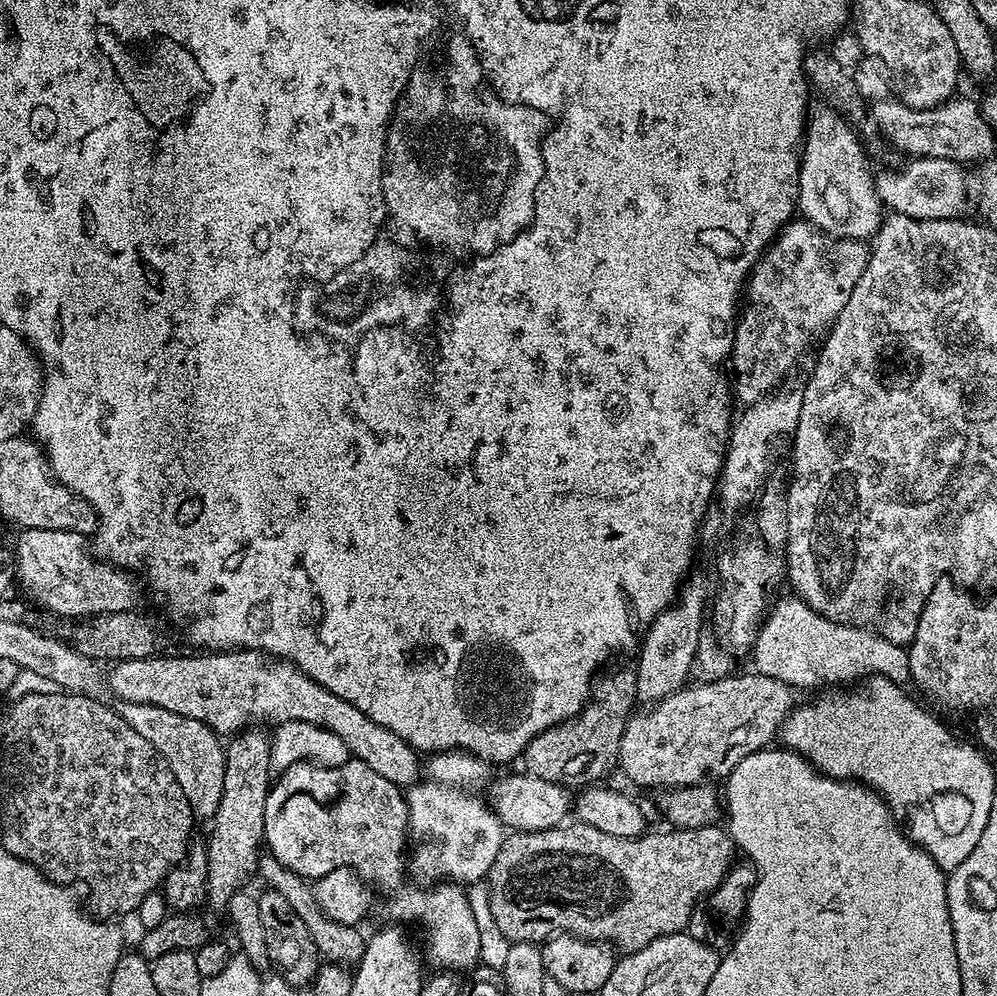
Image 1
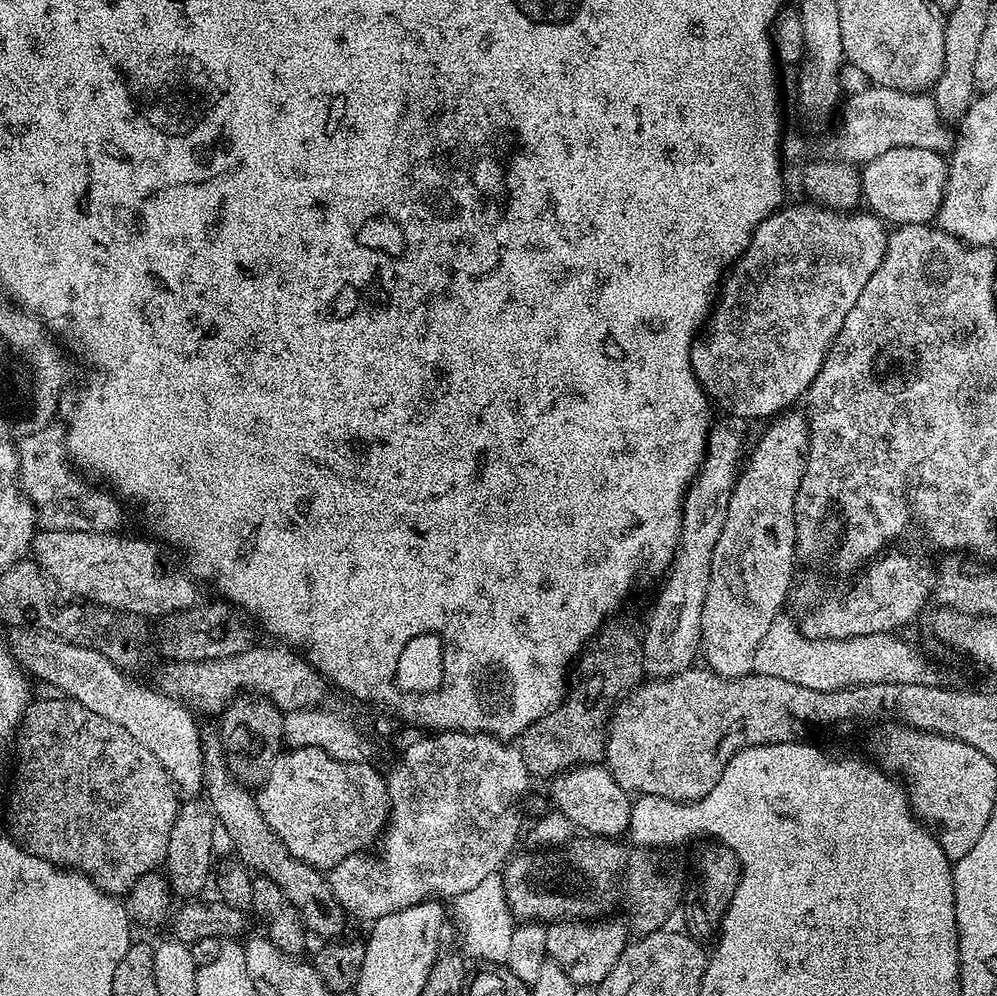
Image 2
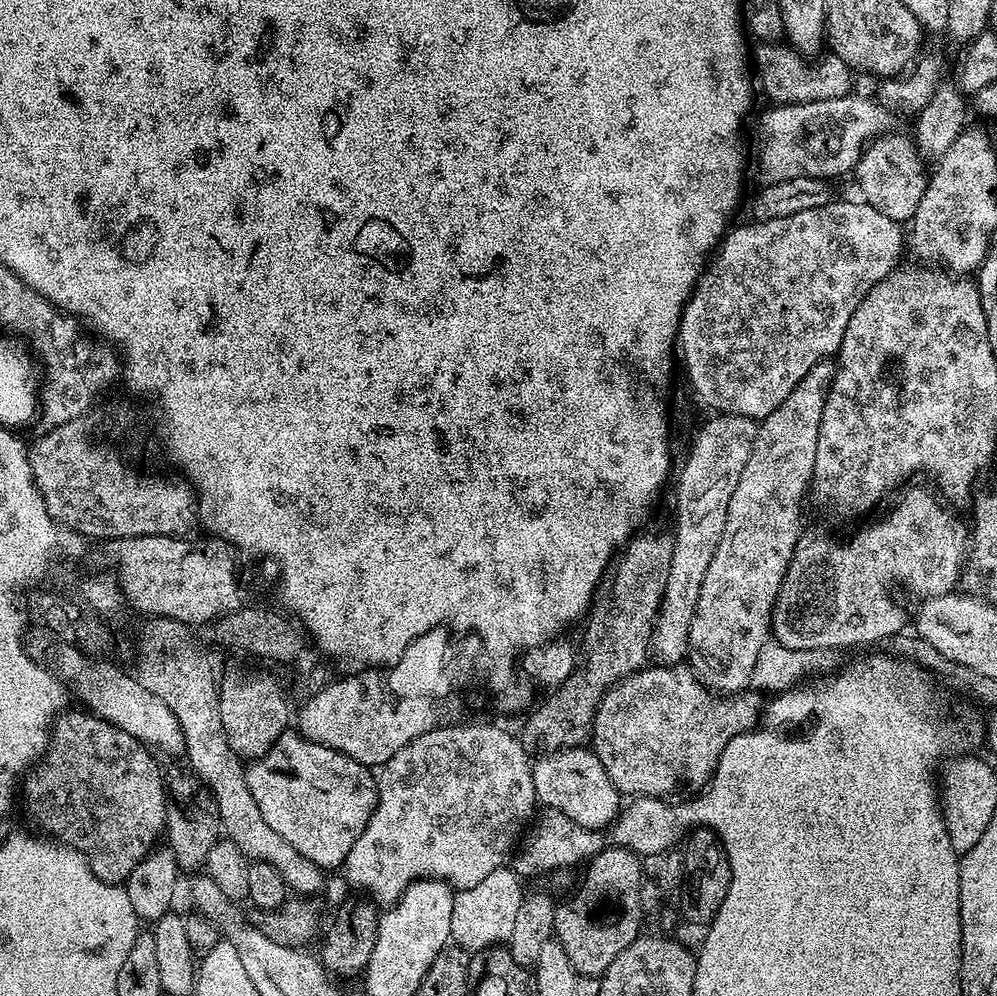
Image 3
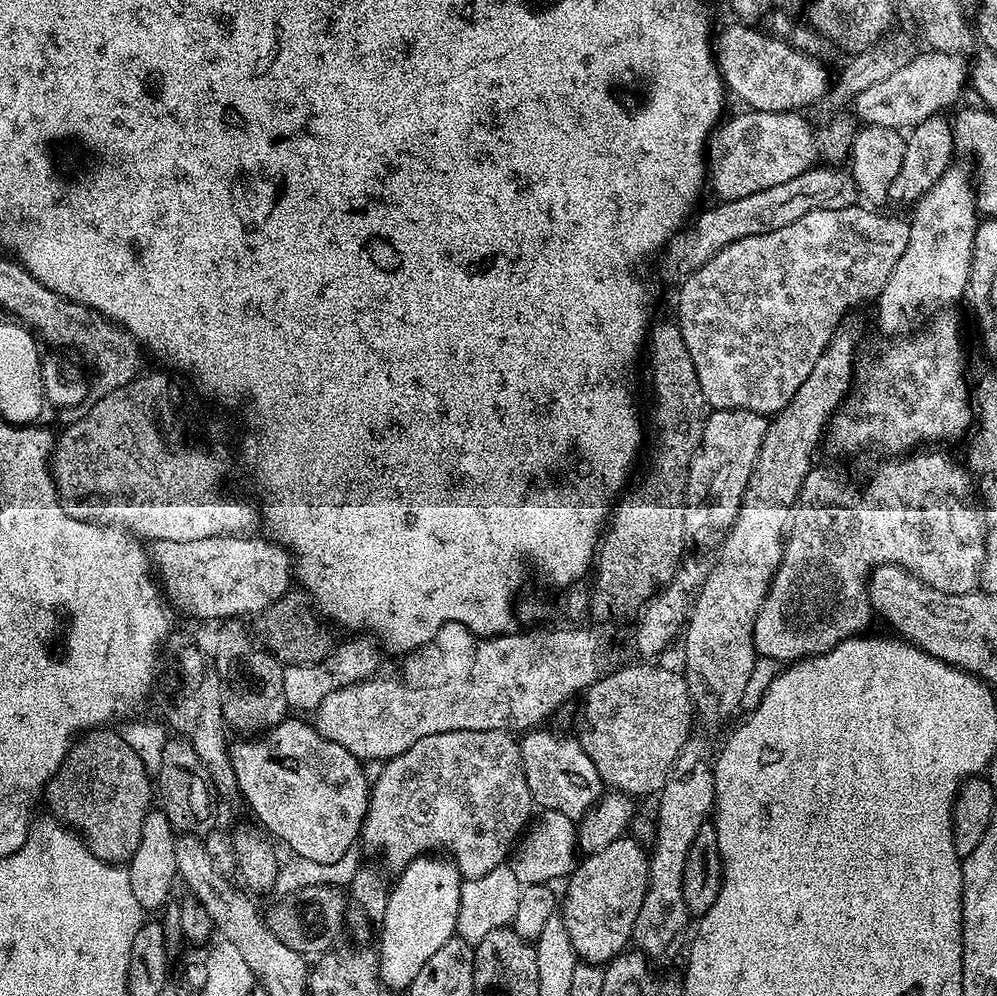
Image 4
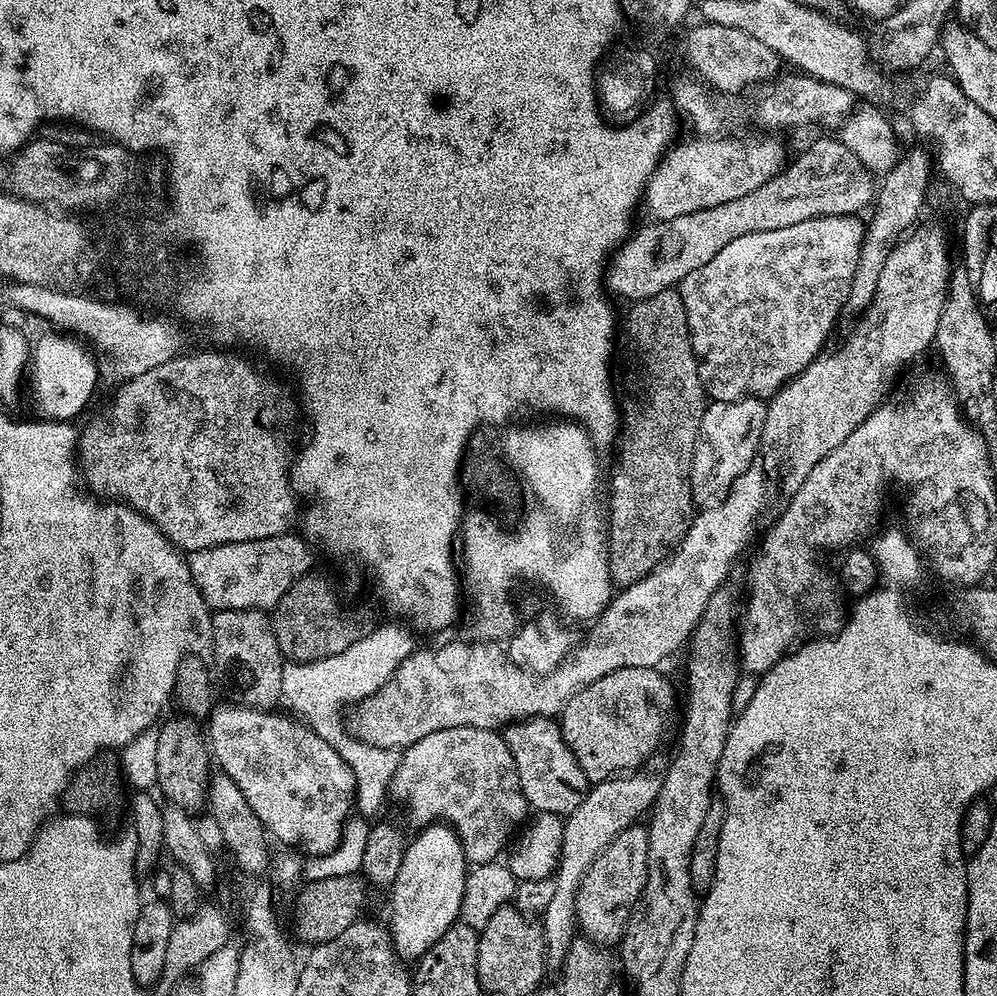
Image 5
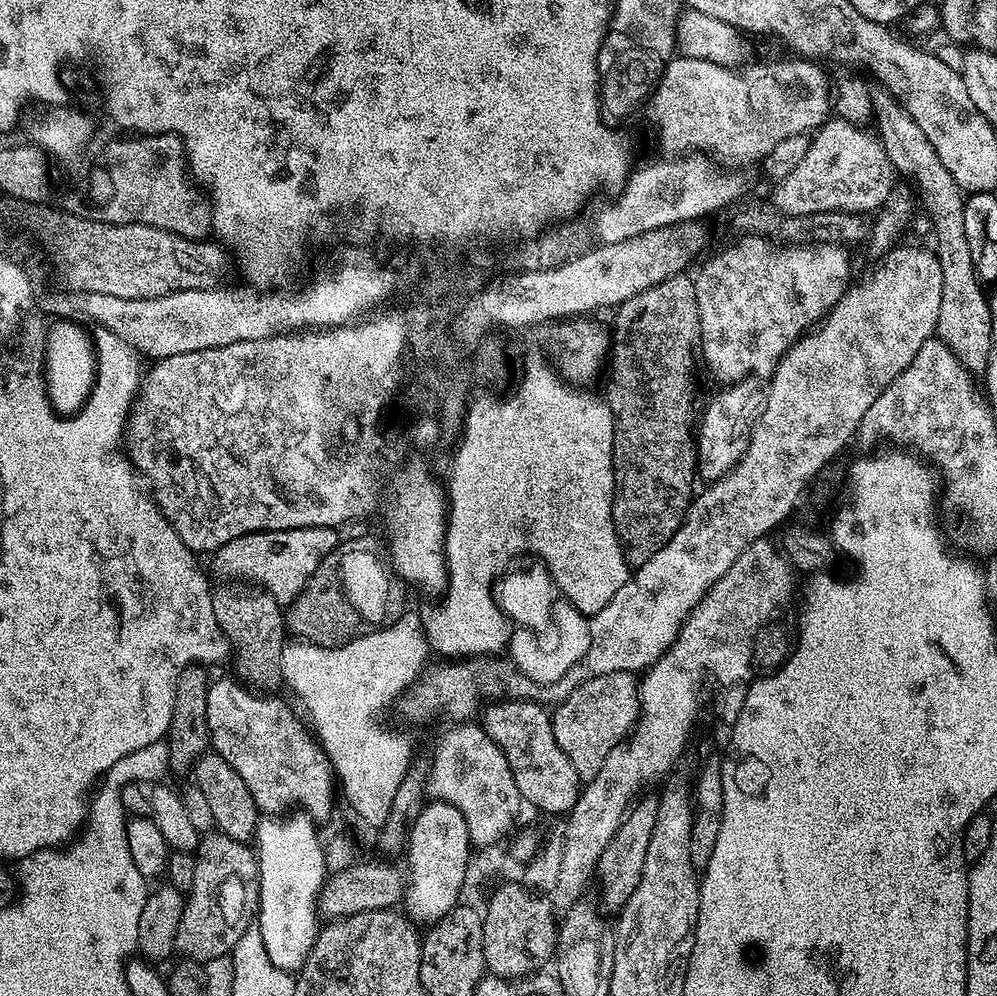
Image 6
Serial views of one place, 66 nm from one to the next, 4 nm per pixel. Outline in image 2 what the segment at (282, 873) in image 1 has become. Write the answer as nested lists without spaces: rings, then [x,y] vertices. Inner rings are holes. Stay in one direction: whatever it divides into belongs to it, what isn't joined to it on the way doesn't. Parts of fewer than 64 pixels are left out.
[[[212,734],[203,739],[204,772],[203,781],[208,792],[207,801],[222,826],[232,840],[244,866],[259,875],[270,878],[282,889],[282,894],[294,903],[304,923],[305,929],[312,935],[318,934],[324,940],[341,937],[348,918],[343,907],[334,898],[331,883],[319,870],[300,859],[294,858],[278,838],[261,814],[257,797],[239,780],[236,780],[226,766],[224,752],[219,737]]]

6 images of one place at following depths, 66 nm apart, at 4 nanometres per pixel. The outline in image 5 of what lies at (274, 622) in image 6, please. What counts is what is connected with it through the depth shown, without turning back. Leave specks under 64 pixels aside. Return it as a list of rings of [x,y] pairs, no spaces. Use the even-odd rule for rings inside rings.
[[[258,608],[213,611],[212,634],[211,655],[216,655],[221,674],[236,691],[235,699],[250,708],[275,709],[281,703],[282,670],[286,661],[280,654],[269,613]]]

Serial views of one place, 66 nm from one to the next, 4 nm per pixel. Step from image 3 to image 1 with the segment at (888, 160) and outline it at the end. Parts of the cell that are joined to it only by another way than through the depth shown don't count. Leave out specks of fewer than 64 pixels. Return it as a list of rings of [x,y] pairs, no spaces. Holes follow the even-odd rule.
[[[929,156],[912,158],[908,162],[905,168],[900,168],[897,172],[884,172],[876,176],[876,193],[881,205],[889,213],[906,214],[910,218],[919,220],[950,220],[959,217],[963,213],[960,211],[968,204],[968,184],[964,181],[965,169],[954,160],[930,158]]]

